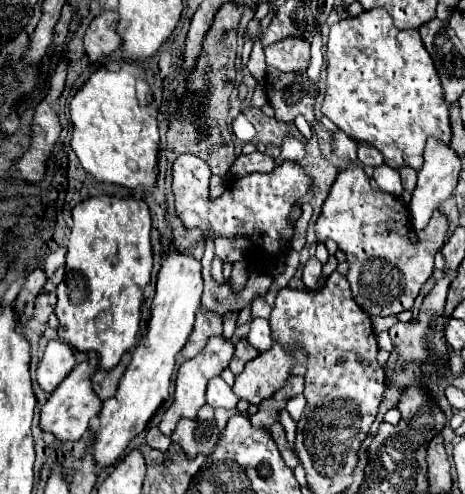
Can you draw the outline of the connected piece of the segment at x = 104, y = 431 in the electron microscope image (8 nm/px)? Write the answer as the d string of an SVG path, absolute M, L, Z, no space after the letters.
M170 241L164 243L164 255L166 259L162 261L162 267L158 273L148 333L140 339L138 347L134 349L132 361L120 379L116 395L102 403L100 423L94 435L96 437L94 457L96 457L96 463L102 467L116 463L116 459L124 453L128 443L146 429L156 409L168 399L170 379L176 363L174 357L186 345L194 329L194 317L202 297L202 277L200 277L202 265L192 255L182 255L176 249L172 249Z

